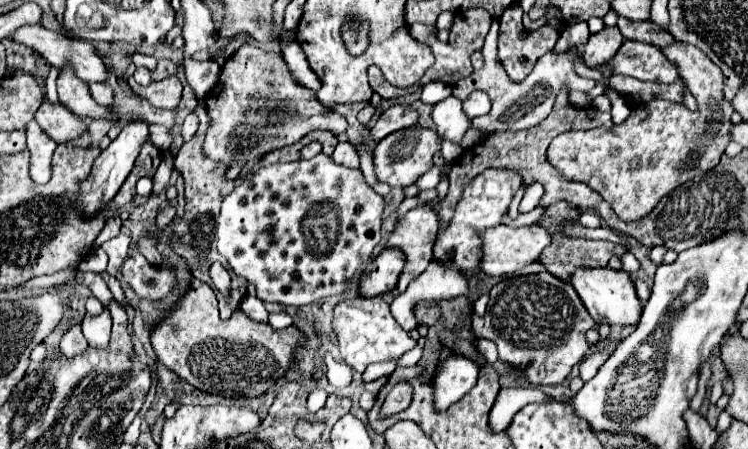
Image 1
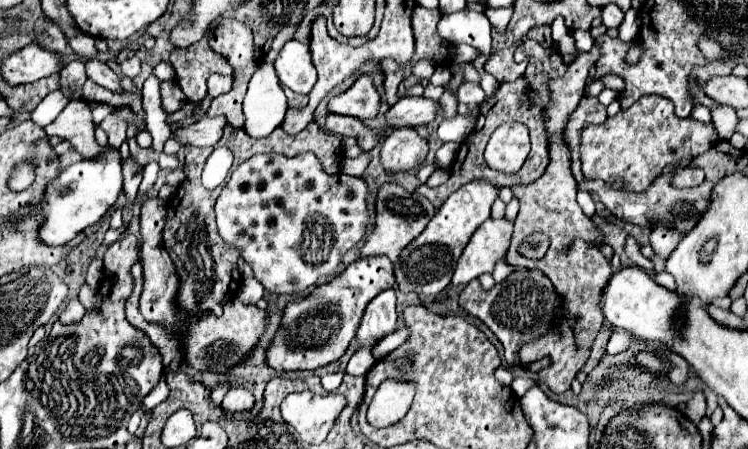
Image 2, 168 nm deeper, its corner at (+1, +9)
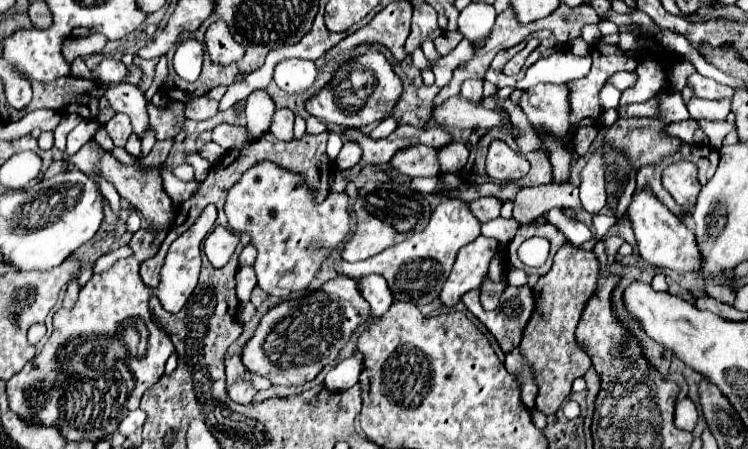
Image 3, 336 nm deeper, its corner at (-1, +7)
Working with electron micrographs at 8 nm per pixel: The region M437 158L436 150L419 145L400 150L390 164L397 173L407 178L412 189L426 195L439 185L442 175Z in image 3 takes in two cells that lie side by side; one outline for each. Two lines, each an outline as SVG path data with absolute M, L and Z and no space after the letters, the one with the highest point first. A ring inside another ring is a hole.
M413 146L400 150L390 164L407 180L416 177L441 177L442 171L437 159L437 152L429 146Z
M416 177L408 180L410 187L417 192L429 194L439 185L438 177Z

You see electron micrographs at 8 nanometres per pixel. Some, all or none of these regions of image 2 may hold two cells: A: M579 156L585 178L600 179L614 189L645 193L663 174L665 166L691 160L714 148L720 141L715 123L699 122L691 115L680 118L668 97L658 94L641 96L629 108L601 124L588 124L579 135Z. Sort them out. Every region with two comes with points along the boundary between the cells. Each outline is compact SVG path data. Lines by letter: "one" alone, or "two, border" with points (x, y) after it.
A: one

